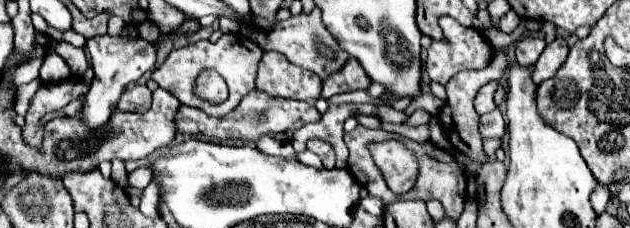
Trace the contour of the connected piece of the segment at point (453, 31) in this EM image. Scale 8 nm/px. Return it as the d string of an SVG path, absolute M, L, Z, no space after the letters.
M443 16L439 20L439 26L443 30L443 40L431 42L431 46L427 48L427 62L425 62L425 70L427 70L427 74L431 76L433 82L439 82L439 84L445 86L445 82L449 82L451 76L455 76L459 70L483 68L491 62L493 46L487 42L483 32L479 32L477 28L465 28L449 16Z

